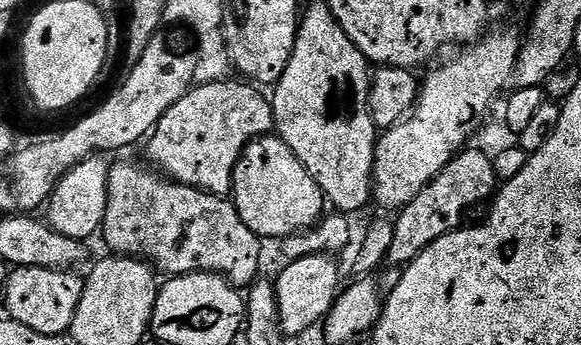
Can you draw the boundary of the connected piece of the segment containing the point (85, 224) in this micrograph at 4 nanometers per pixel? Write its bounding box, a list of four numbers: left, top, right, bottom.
[45,154,111,244]

